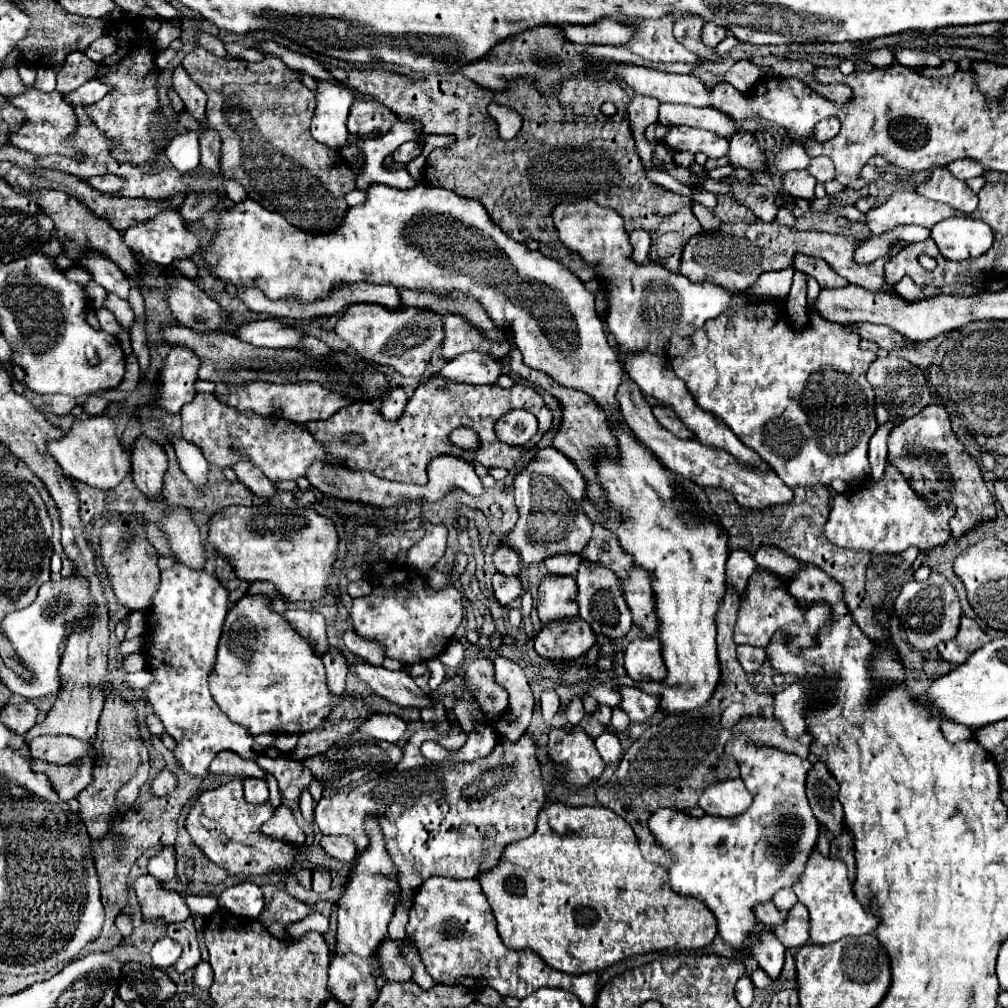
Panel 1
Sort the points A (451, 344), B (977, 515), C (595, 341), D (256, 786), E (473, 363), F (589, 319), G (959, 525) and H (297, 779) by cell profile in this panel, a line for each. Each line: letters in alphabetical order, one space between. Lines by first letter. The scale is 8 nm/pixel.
A
B G
C F
D
E
H

